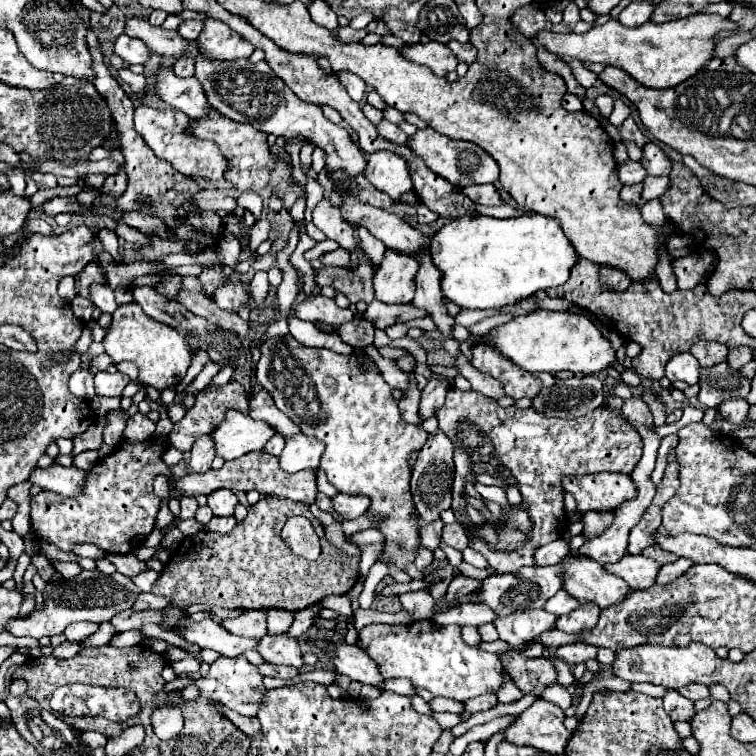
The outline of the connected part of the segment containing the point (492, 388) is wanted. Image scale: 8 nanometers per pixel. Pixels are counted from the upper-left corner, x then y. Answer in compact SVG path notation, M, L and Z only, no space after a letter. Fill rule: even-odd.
M460 355L460 357L456 359L456 365L460 367L462 375L472 383L472 389L474 389L474 391L478 391L478 393L482 393L482 395L486 395L486 397L492 397L492 399L504 397L504 387L502 387L502 383L500 383L498 379L494 379L494 377L490 377L490 375L486 375L486 373L480 373L478 369L474 369L464 355Z

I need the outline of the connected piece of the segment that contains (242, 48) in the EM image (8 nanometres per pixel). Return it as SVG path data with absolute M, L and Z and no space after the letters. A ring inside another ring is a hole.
M212 17L204 19L204 27L196 39L196 49L210 61L236 61L240 57L250 57L254 51L248 41L238 39L228 25Z

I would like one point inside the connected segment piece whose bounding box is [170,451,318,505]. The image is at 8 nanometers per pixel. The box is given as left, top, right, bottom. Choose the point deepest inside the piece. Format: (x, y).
(257, 470)

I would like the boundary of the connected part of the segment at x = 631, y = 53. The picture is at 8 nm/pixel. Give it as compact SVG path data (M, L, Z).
M696 13L684 19L672 19L666 23L644 23L640 27L624 27L616 19L604 25L594 25L586 33L536 33L536 41L550 53L558 57L574 57L590 63L604 63L630 73L638 83L652 89L668 89L692 77L702 65L706 65L714 55L712 37L718 31L736 29L736 23L722 19L720 15Z

